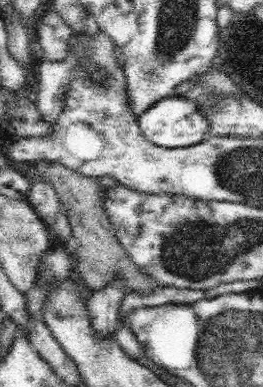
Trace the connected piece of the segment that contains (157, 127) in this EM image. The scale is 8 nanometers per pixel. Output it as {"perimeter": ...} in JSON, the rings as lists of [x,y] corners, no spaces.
{"perimeter":[[[181,95],[163,97],[163,100],[159,100],[153,104],[153,107],[142,112],[137,121],[143,137],[148,142],[163,148],[188,147],[203,142],[204,138],[209,136],[209,126],[211,126],[209,119],[205,119],[197,105]]]}

